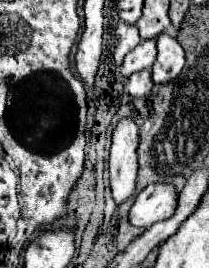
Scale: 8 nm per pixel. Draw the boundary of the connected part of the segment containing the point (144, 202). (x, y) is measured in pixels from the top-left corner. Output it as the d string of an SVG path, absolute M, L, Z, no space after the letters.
M156 183L140 191L130 207L128 221L136 227L150 227L156 221L170 217L176 209L178 191L172 185Z

